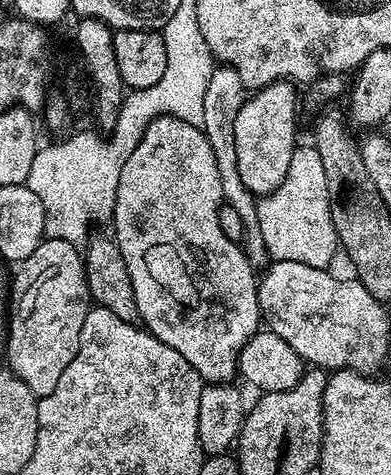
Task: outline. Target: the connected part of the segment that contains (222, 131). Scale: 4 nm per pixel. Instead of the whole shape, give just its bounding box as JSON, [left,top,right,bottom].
[201,65,270,269]

